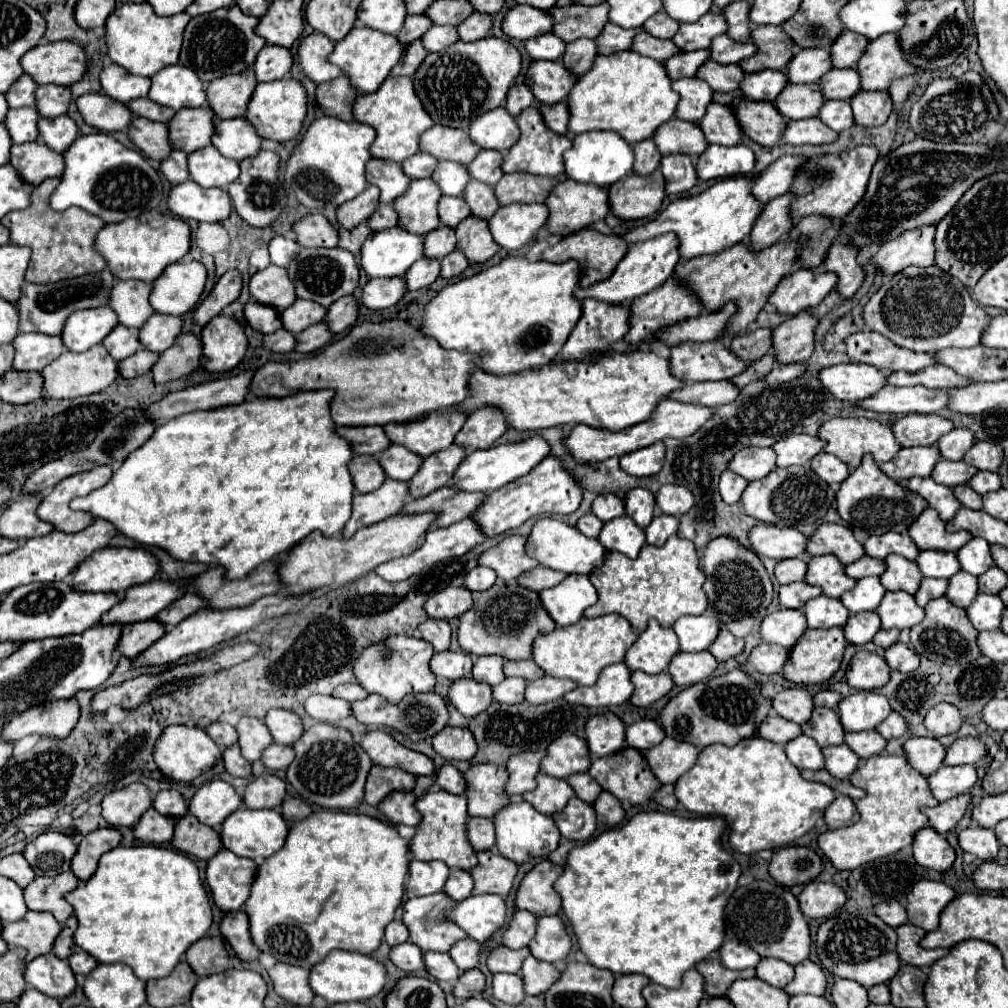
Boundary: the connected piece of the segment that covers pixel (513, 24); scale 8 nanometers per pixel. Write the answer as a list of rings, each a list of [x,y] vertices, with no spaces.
[[[513,6],[503,20],[503,32],[517,40],[529,40],[553,30],[553,20],[549,12],[537,10],[533,6]]]

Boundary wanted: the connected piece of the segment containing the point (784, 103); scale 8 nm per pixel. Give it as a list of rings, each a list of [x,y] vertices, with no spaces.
[[[787,84],[787,88],[775,100],[775,106],[789,120],[811,118],[819,114],[819,108],[825,104],[819,84]]]

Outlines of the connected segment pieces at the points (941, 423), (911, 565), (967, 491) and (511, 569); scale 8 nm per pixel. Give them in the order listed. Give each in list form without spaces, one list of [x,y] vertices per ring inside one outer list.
[[[907,414],[891,426],[901,446],[935,446],[953,428],[953,422],[939,414]]]
[[[889,554],[885,562],[887,562],[887,572],[881,576],[881,582],[887,590],[905,590],[911,594],[919,590],[923,574],[919,572],[919,566],[915,562],[899,554]]]
[[[965,484],[965,486],[955,486],[953,492],[955,492],[955,498],[957,498],[963,506],[967,506],[967,508],[971,508],[971,510],[981,510],[981,508],[983,508],[981,494],[975,494],[975,490],[973,490],[969,484]]]
[[[511,534],[507,538],[503,538],[497,546],[483,552],[479,558],[479,564],[493,568],[497,572],[497,576],[503,580],[519,578],[523,572],[539,566],[537,560],[527,556],[525,542],[527,542],[525,536]]]

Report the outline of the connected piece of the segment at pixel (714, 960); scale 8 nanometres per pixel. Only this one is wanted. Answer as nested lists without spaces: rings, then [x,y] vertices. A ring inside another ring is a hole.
[[[711,954],[709,958],[705,958],[703,962],[699,962],[695,966],[703,978],[705,978],[705,992],[709,996],[725,996],[729,986],[737,980],[737,978],[753,978],[755,976],[755,970],[729,970],[729,968],[723,968],[723,964],[719,962],[719,956],[717,954]]]

